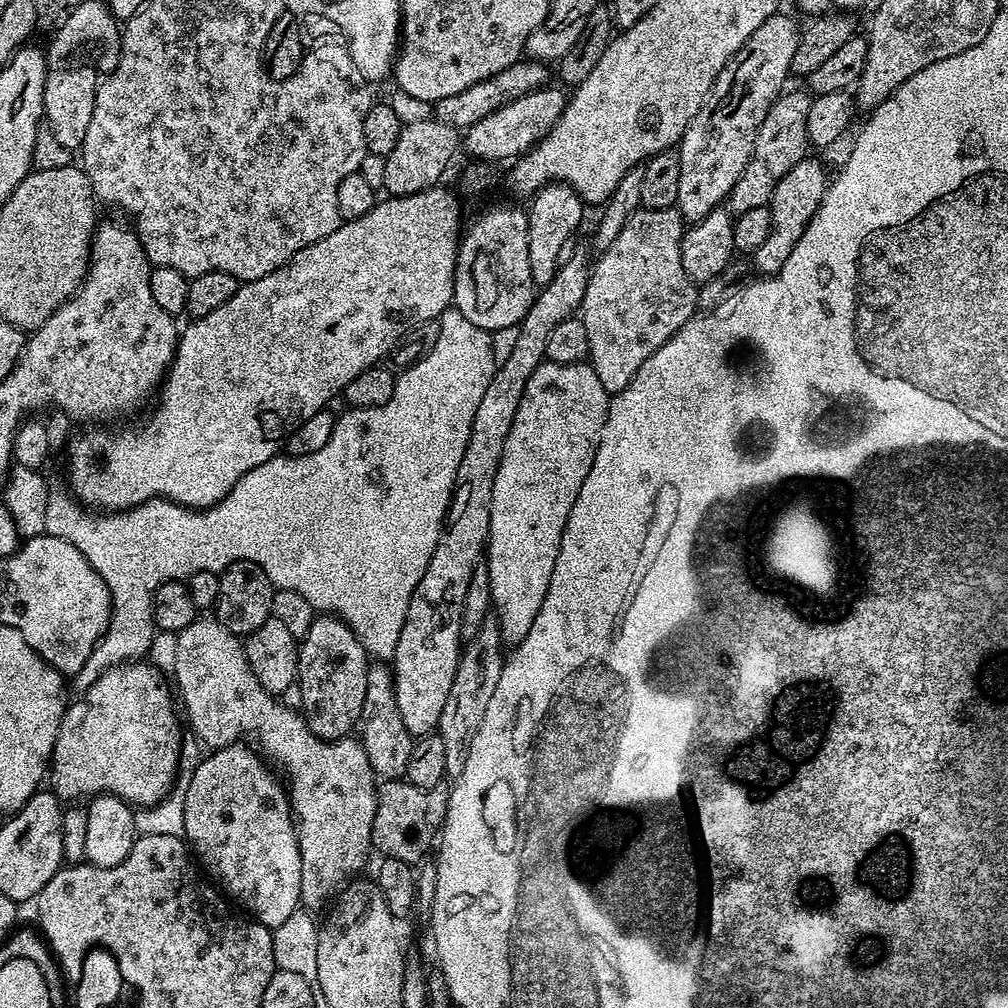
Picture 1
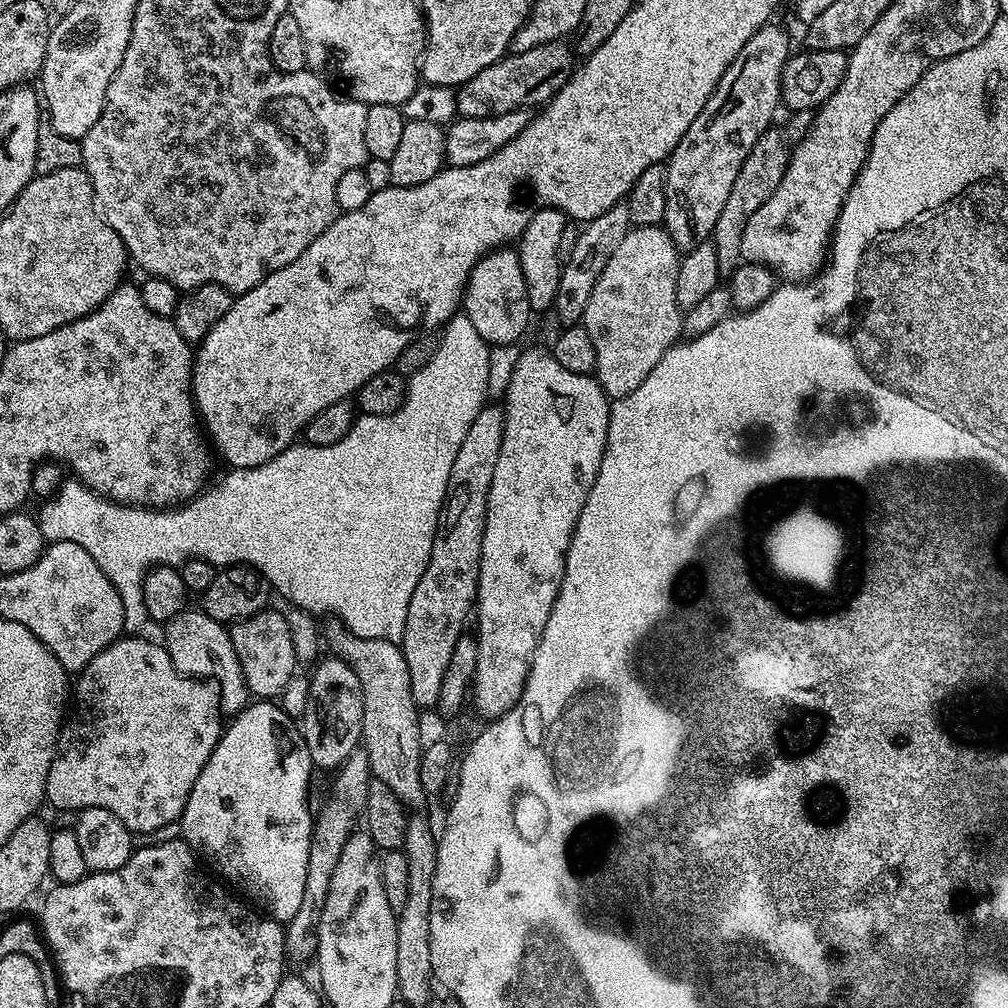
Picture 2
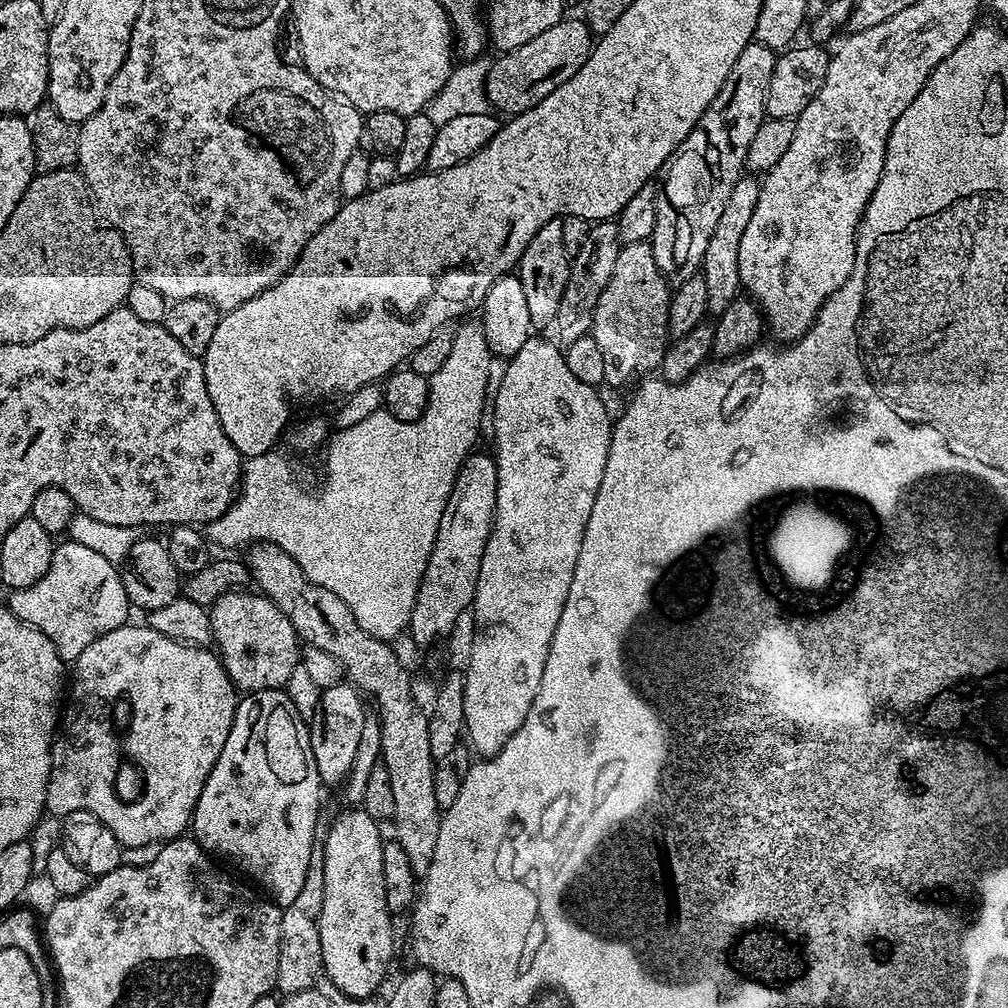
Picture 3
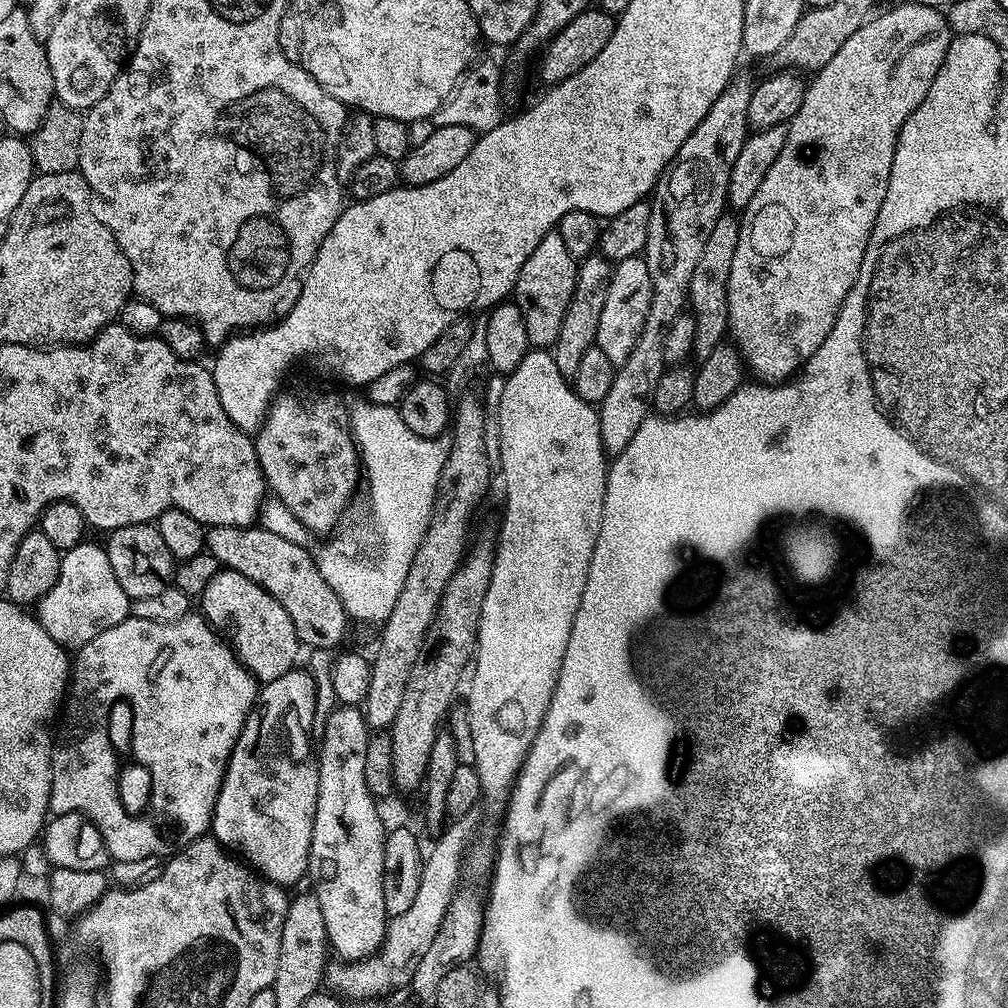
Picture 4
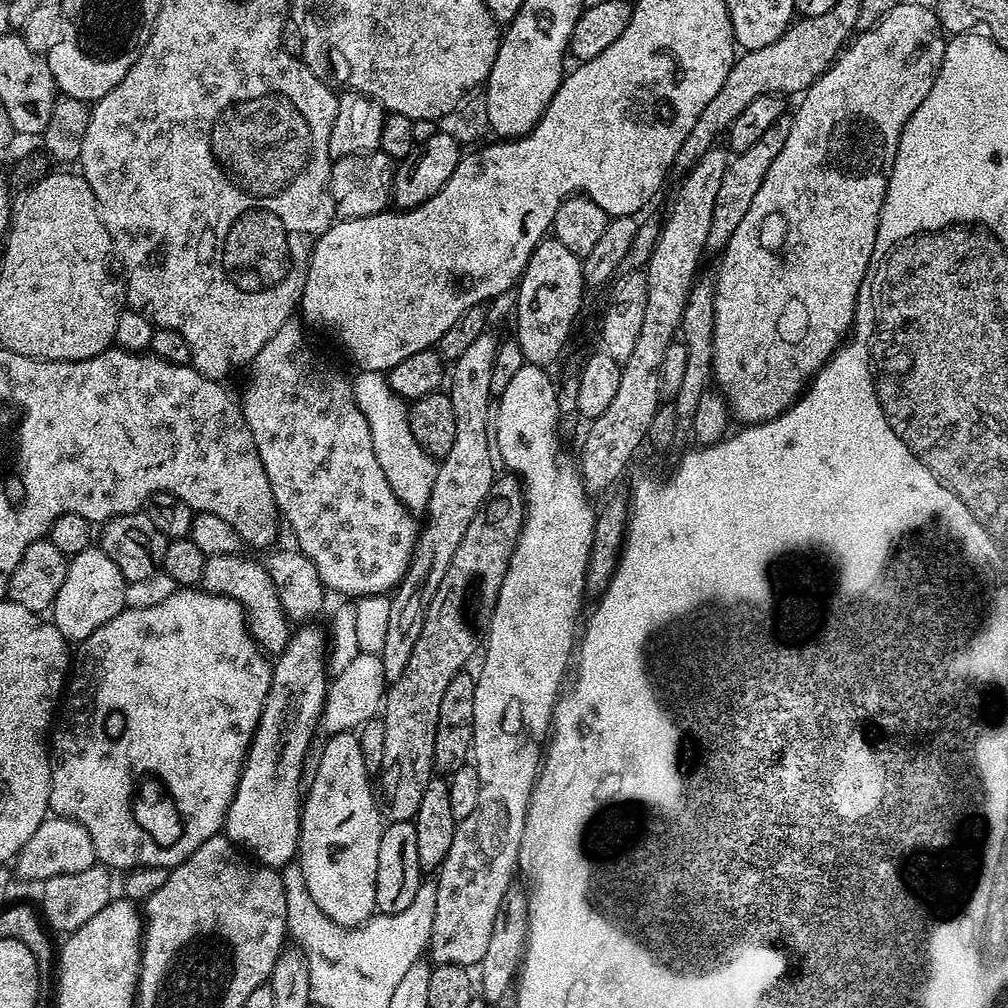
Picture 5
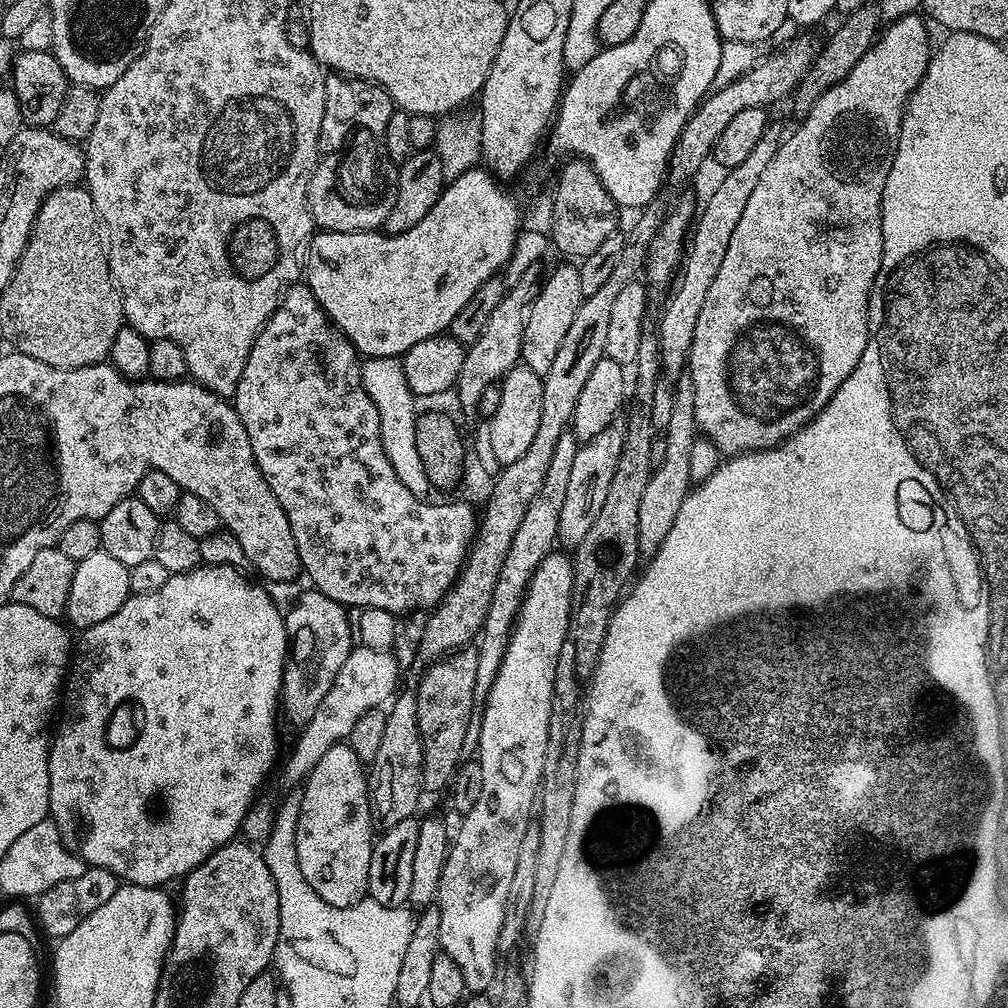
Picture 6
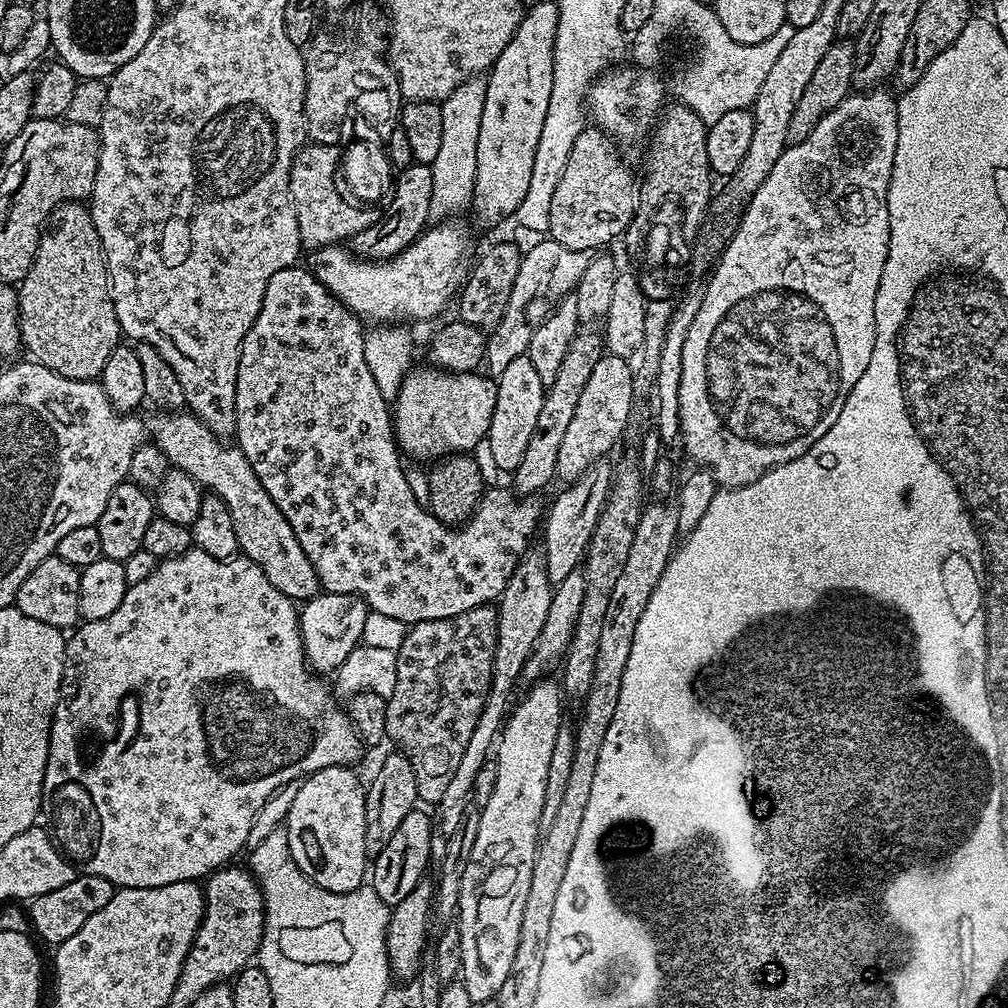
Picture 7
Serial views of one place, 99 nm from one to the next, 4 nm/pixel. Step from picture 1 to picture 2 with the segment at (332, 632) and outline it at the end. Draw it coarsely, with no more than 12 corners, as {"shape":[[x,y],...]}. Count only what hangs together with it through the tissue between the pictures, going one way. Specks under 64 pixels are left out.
{"shape":[[335,654],[308,680],[304,741],[335,770],[362,740],[362,686]]}

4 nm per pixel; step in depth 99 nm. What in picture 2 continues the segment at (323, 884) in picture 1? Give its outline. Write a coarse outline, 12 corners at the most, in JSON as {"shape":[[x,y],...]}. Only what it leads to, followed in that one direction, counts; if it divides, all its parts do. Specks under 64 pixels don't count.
{"shape":[[205,612],[167,621],[162,643],[183,676],[217,685],[221,713],[250,693],[231,631]]}

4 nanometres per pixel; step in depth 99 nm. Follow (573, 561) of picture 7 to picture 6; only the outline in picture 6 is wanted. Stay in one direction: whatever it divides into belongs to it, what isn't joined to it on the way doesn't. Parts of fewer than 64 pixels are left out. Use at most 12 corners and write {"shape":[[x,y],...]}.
{"shape":[[614,422],[574,455],[558,540],[575,546],[602,514],[624,429]]}

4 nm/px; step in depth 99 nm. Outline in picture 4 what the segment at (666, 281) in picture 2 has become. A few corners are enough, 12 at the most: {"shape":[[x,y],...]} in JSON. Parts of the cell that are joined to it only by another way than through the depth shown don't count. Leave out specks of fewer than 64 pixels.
{"shape":[[643,255],[615,261],[595,347],[618,366],[650,314]]}

